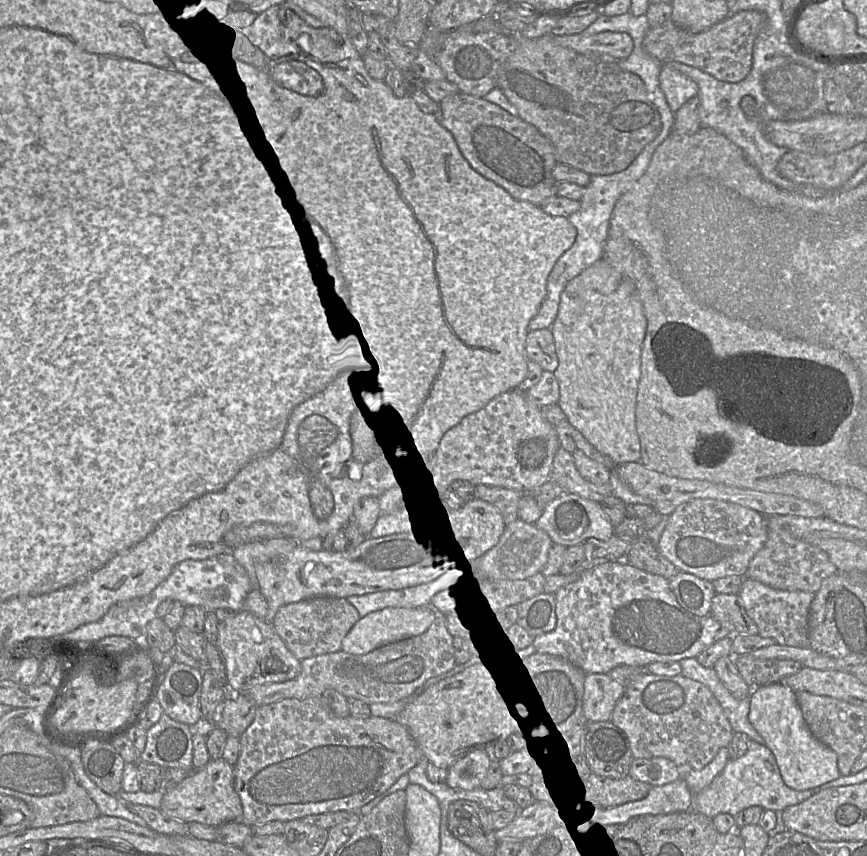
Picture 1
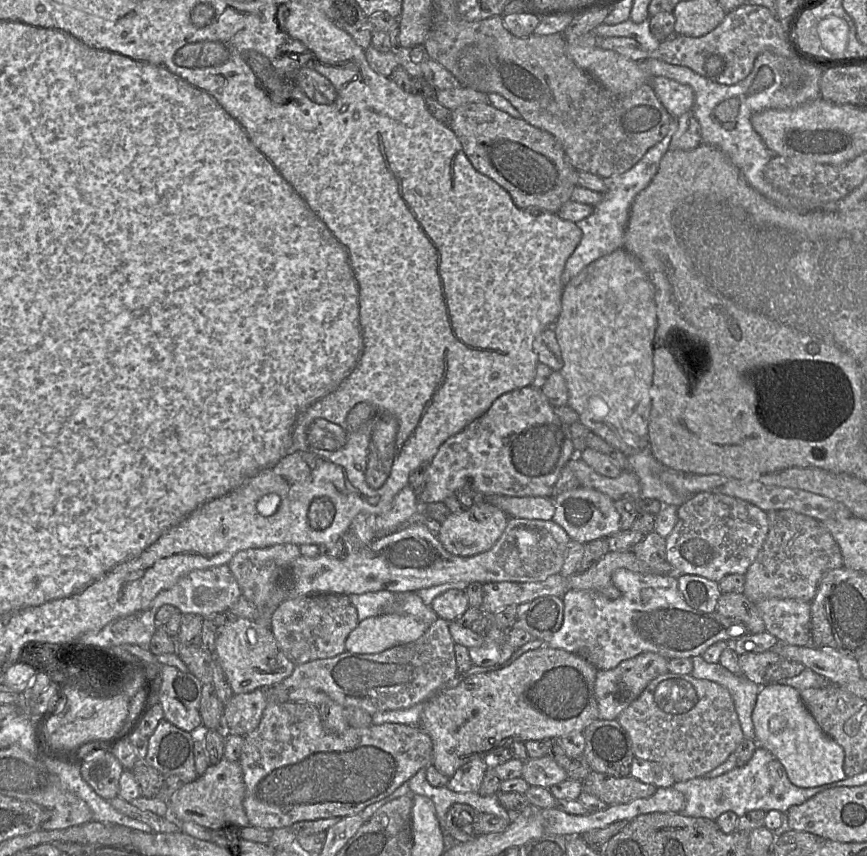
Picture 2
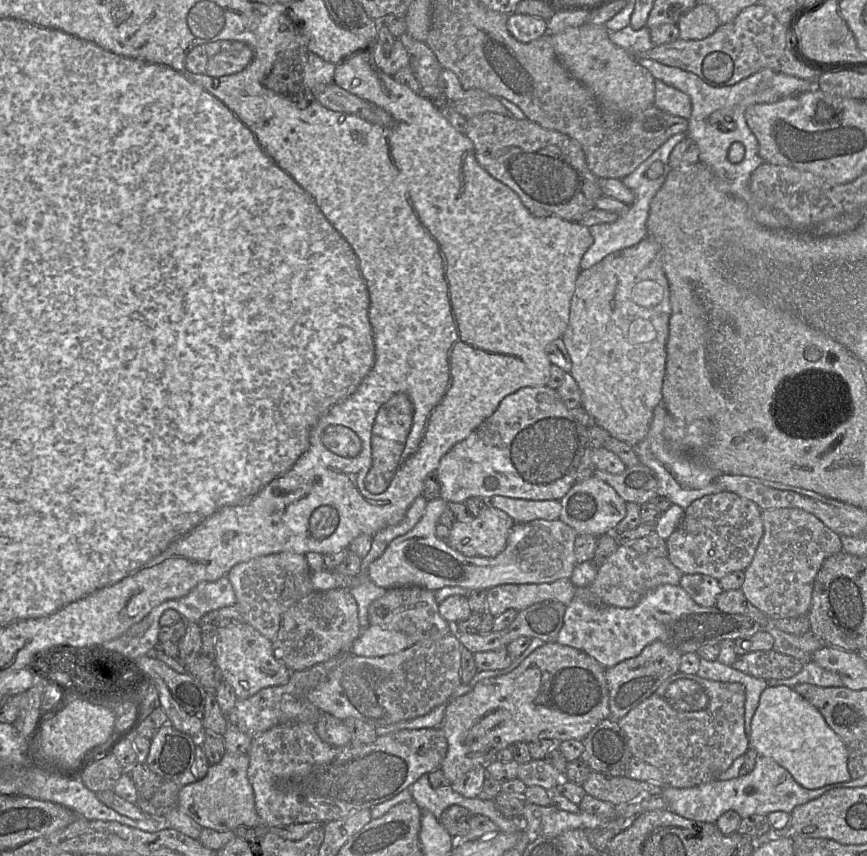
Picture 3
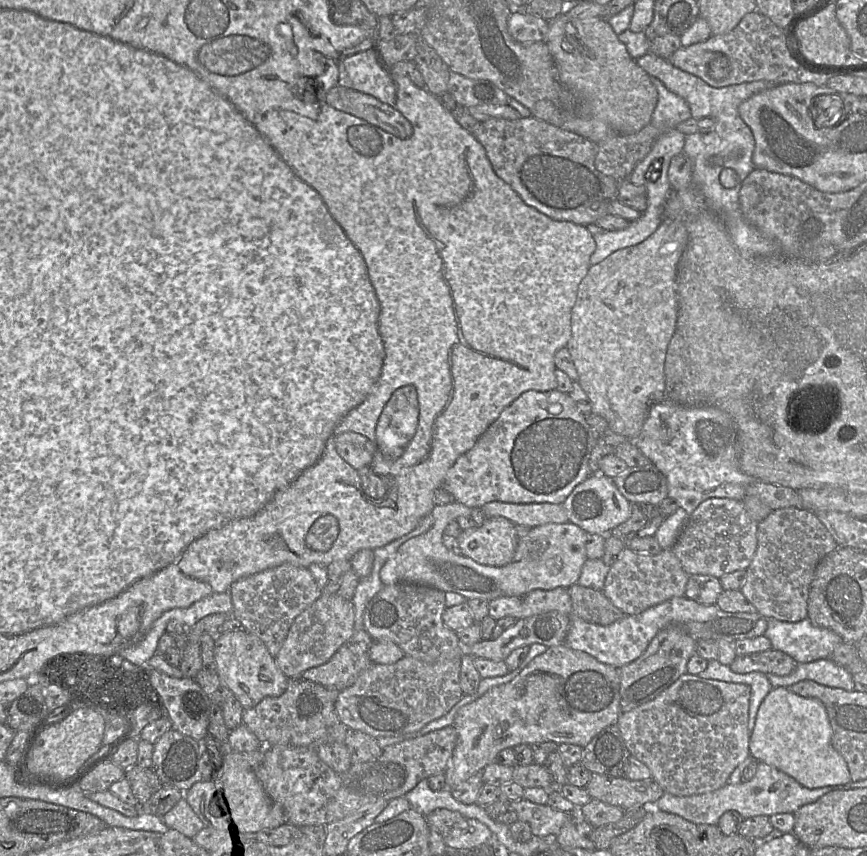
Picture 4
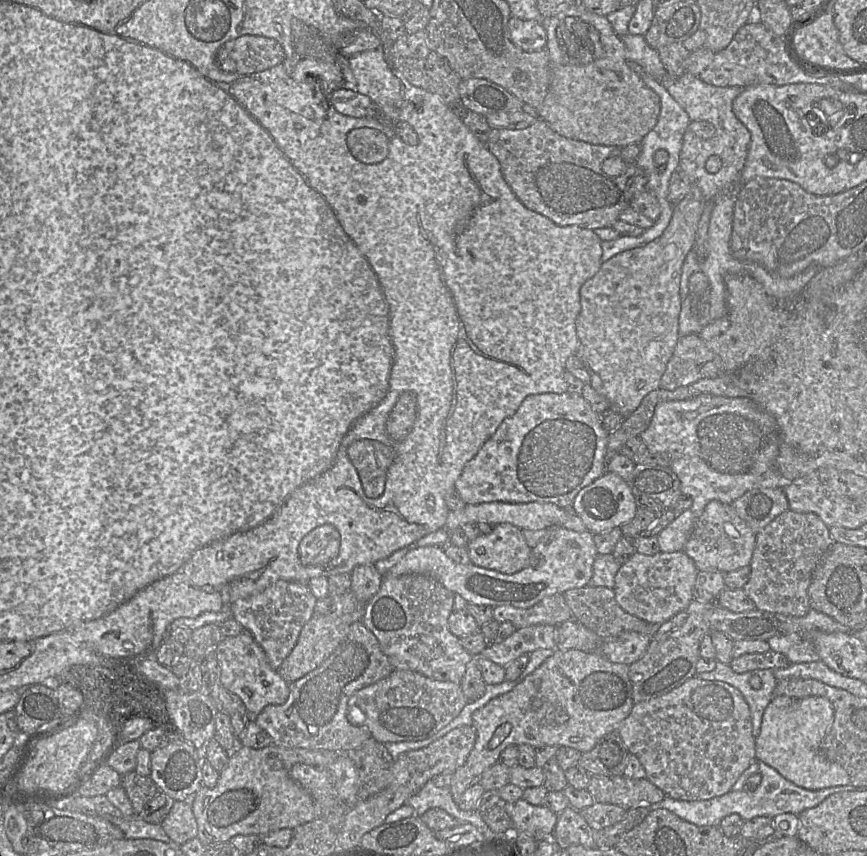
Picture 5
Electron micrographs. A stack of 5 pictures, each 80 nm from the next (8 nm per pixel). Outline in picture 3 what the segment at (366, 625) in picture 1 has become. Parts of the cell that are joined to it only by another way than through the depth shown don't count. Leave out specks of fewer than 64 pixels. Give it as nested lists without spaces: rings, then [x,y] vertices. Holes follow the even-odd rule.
[[[377,625],[363,627],[350,646],[350,653],[362,657],[383,657],[396,654],[413,645],[412,639],[398,631],[386,630]]]

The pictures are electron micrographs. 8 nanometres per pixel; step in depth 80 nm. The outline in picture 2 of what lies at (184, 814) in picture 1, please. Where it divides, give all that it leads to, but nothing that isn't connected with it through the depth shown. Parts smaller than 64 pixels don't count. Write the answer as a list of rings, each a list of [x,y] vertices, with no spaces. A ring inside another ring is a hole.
[[[222,758],[218,763],[209,765],[194,781],[184,783],[171,796],[169,813],[178,823],[192,821],[209,830],[243,829],[250,825],[243,806],[244,797],[245,784],[240,763]]]

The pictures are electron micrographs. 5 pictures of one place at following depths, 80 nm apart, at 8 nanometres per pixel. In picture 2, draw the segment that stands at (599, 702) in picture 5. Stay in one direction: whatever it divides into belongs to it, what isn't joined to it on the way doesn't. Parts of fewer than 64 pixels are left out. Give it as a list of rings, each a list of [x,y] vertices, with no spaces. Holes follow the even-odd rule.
[[[545,645],[522,654],[510,665],[502,669],[460,677],[460,681],[455,687],[442,689],[424,702],[424,709],[418,727],[425,731],[431,738],[433,745],[432,765],[441,774],[451,778],[461,766],[476,757],[488,757],[491,760],[491,753],[497,747],[506,746],[508,748],[513,742],[525,743],[530,740],[541,740],[545,738],[557,740],[572,732],[583,733],[584,729],[598,718],[598,703],[594,691],[597,671],[595,666],[582,657],[562,649],[555,649]]]

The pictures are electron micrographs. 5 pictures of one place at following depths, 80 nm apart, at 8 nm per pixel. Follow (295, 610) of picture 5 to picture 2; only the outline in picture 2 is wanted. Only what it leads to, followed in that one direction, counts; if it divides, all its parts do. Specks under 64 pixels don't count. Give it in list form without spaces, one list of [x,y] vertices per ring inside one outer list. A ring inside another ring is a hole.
[[[287,543],[241,550],[231,558],[228,565],[240,586],[242,595],[259,611],[259,618],[254,621],[270,627],[273,613],[287,599],[287,589],[282,579],[292,562],[299,556],[301,556],[299,546]]]

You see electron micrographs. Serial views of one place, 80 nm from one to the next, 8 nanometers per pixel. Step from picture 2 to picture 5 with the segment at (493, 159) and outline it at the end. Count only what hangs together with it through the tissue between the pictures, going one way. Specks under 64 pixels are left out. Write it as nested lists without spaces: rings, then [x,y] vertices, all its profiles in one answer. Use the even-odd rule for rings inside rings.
[[[540,118],[524,129],[492,128],[485,144],[499,161],[505,181],[520,202],[559,226],[576,225],[591,230],[612,227],[620,213],[630,207],[631,200],[647,190],[648,177],[636,164],[629,164],[624,174],[615,177],[602,171],[602,162],[608,157],[619,156],[622,147],[564,137]]]

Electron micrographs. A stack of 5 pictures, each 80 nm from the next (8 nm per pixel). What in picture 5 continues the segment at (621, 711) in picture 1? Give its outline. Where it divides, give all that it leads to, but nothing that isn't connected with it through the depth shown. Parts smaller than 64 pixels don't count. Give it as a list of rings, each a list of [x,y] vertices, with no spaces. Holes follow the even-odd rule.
[[[692,677],[682,685],[655,699],[634,704],[630,714],[617,728],[628,751],[635,755],[646,771],[646,778],[662,790],[666,796],[676,800],[697,801],[721,796],[731,791],[741,774],[756,760],[755,738],[752,734],[751,712],[741,692],[735,687],[722,681],[708,681]]]

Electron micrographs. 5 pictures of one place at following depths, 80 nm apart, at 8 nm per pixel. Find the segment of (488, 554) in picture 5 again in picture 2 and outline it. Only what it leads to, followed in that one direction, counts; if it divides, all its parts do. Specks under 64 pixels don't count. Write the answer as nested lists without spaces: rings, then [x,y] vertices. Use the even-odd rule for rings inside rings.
[[[485,501],[465,509],[461,513],[450,513],[441,523],[437,538],[443,547],[453,555],[474,556],[493,547],[504,532],[509,518],[502,510]]]

